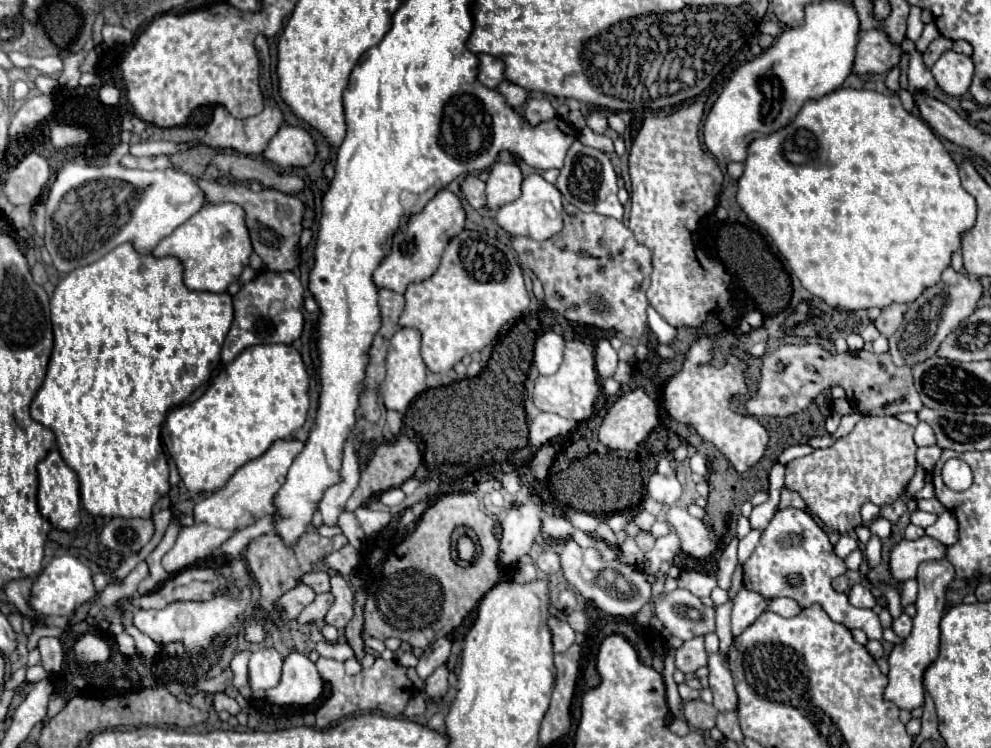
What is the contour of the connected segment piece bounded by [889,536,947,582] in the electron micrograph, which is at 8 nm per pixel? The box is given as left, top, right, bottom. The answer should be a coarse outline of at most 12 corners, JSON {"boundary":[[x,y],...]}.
{"boundary":[[931,536],[901,540],[891,550],[891,574],[915,578],[925,560],[943,560],[947,548]]}

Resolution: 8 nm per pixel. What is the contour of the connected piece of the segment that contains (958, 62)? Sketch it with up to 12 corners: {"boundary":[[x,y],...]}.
{"boundary":[[943,52],[931,68],[939,88],[951,96],[969,90],[973,62]]}

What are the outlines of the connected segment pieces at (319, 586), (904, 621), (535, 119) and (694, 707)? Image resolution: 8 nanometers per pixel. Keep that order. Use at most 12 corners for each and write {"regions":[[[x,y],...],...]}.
{"regions":[[[311,572],[301,582],[315,592],[329,592],[329,572]],[[905,612],[893,620],[893,632],[907,638],[913,628]],[[547,98],[525,102],[529,124],[553,120],[555,108]],[[685,702],[689,726],[697,730],[715,728],[719,710],[705,702]]]}

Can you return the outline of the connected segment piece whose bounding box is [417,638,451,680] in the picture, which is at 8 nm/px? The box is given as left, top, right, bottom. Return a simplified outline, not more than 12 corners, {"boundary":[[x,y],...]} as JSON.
{"boundary":[[447,638],[435,640],[425,650],[417,664],[421,680],[445,664],[451,652]]}

